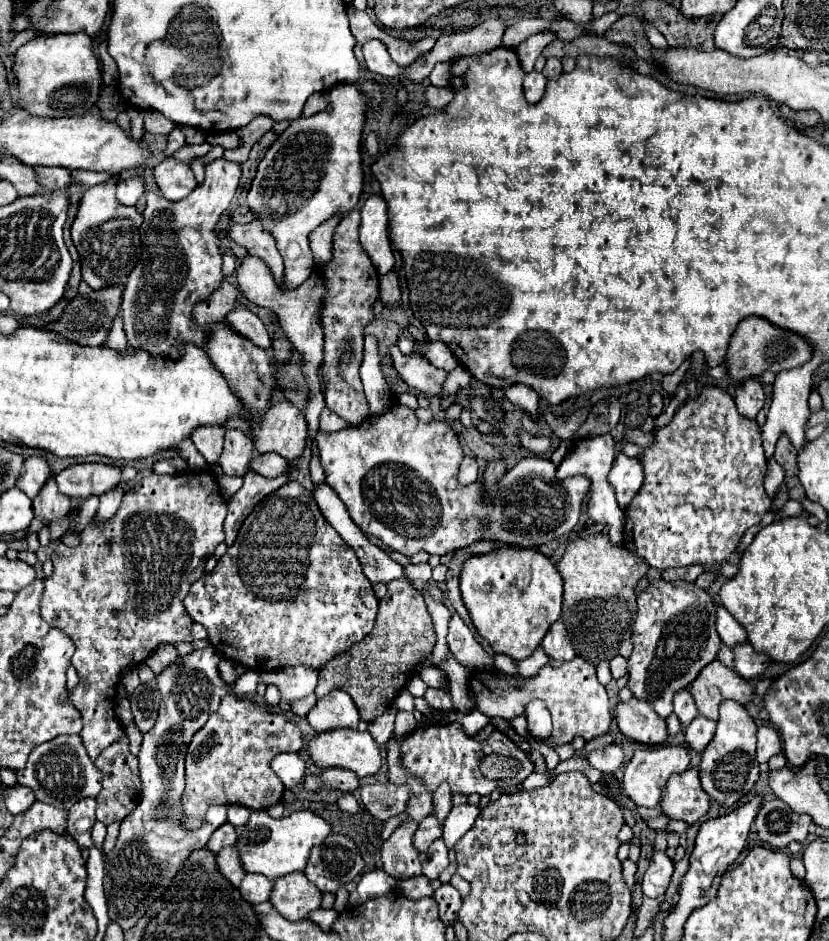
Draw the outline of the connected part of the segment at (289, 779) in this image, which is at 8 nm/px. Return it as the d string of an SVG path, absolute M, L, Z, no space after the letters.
M280 753L272 759L272 771L280 777L286 789L294 789L304 779L304 761L298 753Z

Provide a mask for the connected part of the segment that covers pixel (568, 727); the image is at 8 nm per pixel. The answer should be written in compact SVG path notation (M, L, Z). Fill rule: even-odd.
M574 657L568 663L550 661L538 671L538 675L530 679L496 673L494 669L476 669L468 679L468 699L474 709L482 711L486 717L502 717L508 721L524 715L528 701L544 701L552 715L552 737L546 737L546 741L542 741L542 745L548 747L568 745L576 735L582 735L586 741L590 741L598 735L604 735L612 723L610 697L604 685L600 685L596 679L596 669L582 657Z

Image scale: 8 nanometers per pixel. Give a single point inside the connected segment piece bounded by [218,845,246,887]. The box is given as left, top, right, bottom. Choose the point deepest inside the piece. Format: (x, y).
(228, 863)

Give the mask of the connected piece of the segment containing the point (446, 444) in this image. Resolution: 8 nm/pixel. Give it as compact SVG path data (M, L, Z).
M406 405L390 407L386 413L368 417L356 427L346 427L334 433L318 431L316 447L326 483L346 503L352 521L364 533L378 537L386 547L408 557L418 551L444 555L464 549L478 539L496 539L520 547L544 545L574 529L580 517L580 507L590 489L586 477L568 477L560 481L556 479L556 465L550 459L526 457L506 473L494 503L484 503L484 489L480 483L460 487L456 481L456 471L464 453L454 429L446 421L422 423Z

